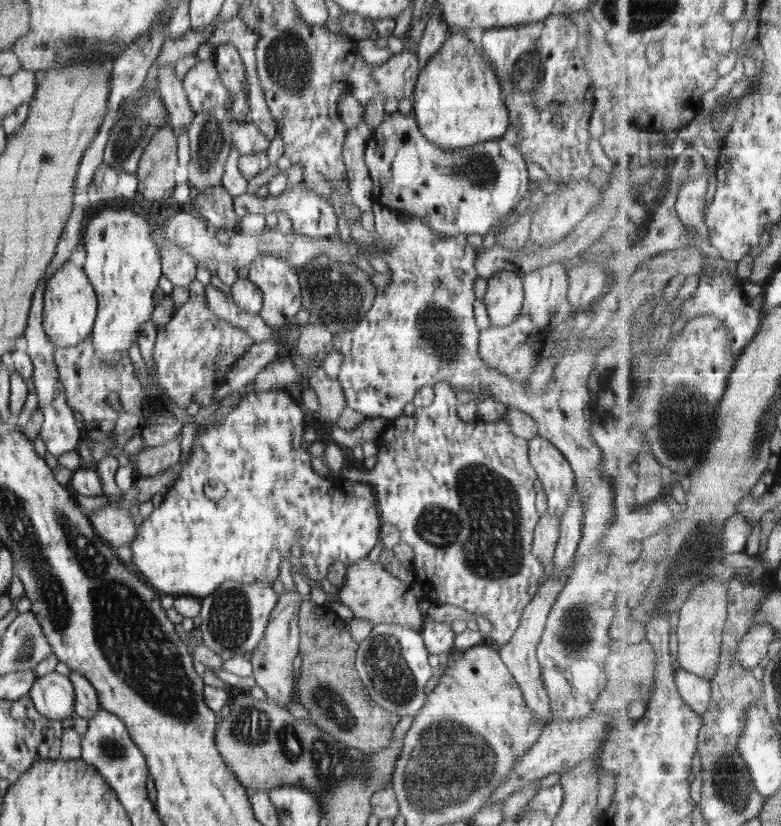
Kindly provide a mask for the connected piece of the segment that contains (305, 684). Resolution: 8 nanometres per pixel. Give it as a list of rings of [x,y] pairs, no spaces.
[[[306,596],[299,610],[300,678],[294,684],[296,702],[310,713],[312,723],[336,740],[363,754],[374,754],[391,742],[398,716],[381,708],[368,693],[355,668],[358,644],[350,636],[348,622],[327,605],[318,605]]]

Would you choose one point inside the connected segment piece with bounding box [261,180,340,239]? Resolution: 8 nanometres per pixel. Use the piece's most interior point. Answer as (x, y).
(311, 216)

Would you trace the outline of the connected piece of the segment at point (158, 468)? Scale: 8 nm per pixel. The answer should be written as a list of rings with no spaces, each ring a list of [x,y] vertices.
[[[181,435],[164,445],[146,446],[145,450],[139,454],[127,453],[131,457],[131,462],[136,459],[138,475],[142,477],[156,476],[176,464],[180,457]]]

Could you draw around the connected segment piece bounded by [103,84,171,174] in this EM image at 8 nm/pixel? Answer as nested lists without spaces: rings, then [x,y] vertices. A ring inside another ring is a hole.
[[[145,84],[132,95],[138,95],[137,100],[133,100],[131,96],[123,98],[123,104],[118,108],[115,113],[117,122],[111,128],[111,135],[109,136],[108,143],[104,150],[103,162],[114,169],[120,169],[129,174],[136,174],[138,170],[138,162],[142,158],[144,148],[150,144],[152,135],[160,128],[168,125],[171,128],[171,120],[169,120],[169,112],[163,104],[163,99],[157,92],[149,94]]]

